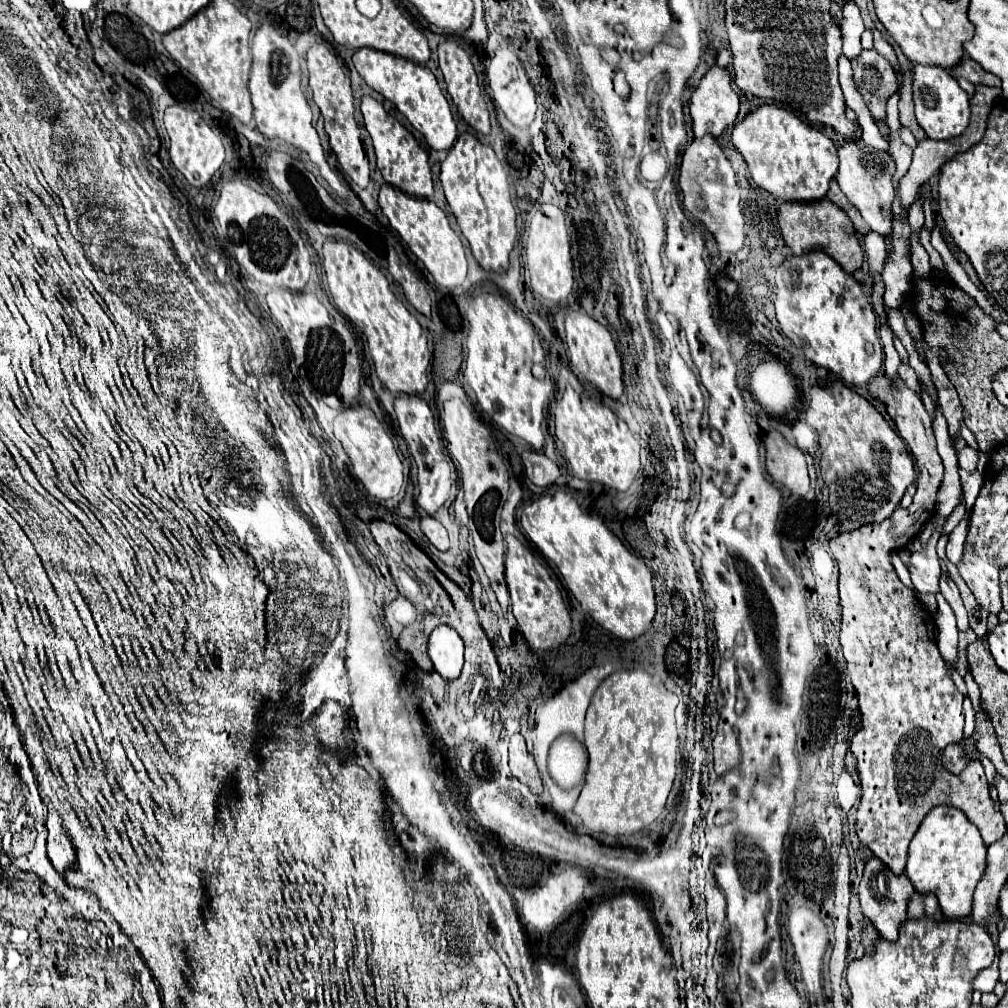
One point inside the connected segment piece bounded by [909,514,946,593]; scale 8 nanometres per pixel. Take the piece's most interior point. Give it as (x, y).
(925, 572)

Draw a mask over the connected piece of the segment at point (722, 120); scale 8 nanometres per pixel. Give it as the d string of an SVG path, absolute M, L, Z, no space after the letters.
M713 65L699 81L689 99L695 137L711 133L719 137L735 123L739 113L739 97L731 89L731 75L727 69Z

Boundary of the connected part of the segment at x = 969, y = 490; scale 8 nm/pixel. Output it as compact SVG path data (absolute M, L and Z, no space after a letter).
M959 467L959 475L961 475L961 481L963 481L963 491L965 491L965 503L967 503L967 509L971 511L977 495L979 495L979 489L983 485L983 475L979 471L975 473L965 473L961 467Z

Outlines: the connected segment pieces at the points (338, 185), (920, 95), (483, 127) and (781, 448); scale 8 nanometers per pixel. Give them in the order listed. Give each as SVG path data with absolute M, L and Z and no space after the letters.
M261 25L251 43L253 51L253 69L249 77L249 93L251 93L251 103L253 103L253 119L257 129L267 137L267 139L281 139L309 155L309 159L319 167L321 177L329 183L329 187L341 197L347 199L349 195L349 183L341 179L341 175L329 167L319 135L311 123L313 113L311 107L307 105L307 99L301 91L301 65L299 65L299 55L291 41L283 35L279 35L271 25Z
M915 65L913 75L913 99L915 99L915 115L927 137L931 139L953 139L961 135L969 123L971 109L969 109L969 97L959 87L959 83L941 67L933 65Z
M441 41L439 43L439 69L443 71L447 91L457 105L463 119L479 133L489 135L489 111L481 97L477 73L467 51L455 43Z
M771 431L765 437L765 449L765 463L773 481L785 485L789 491L797 495L805 495L809 491L809 473L803 451L799 447L789 445L779 431Z

